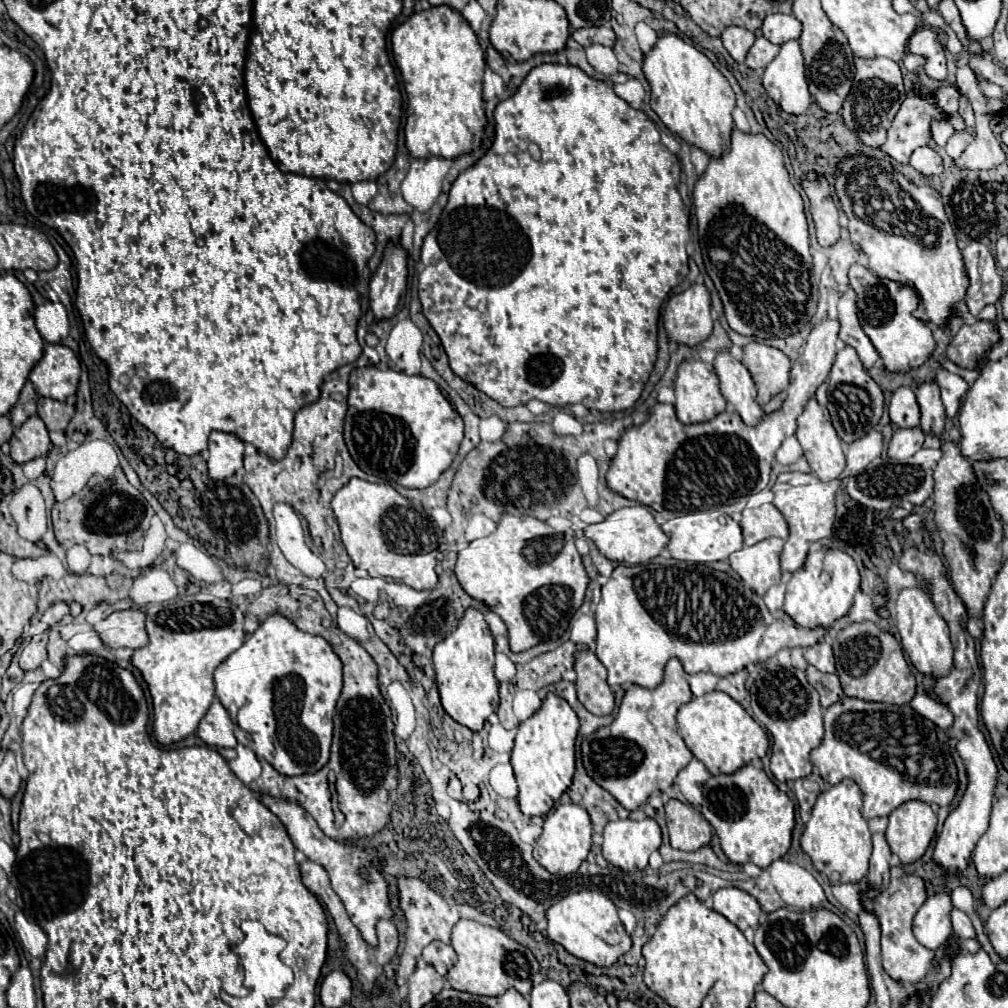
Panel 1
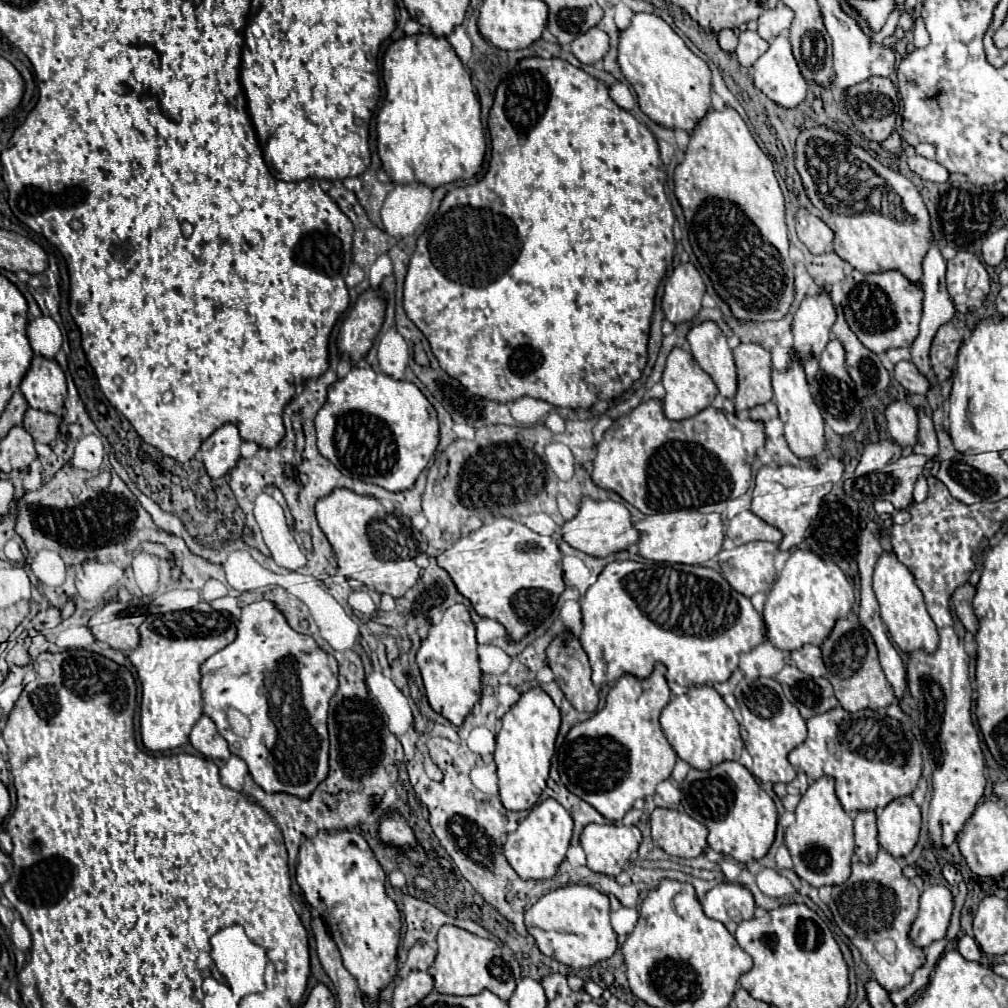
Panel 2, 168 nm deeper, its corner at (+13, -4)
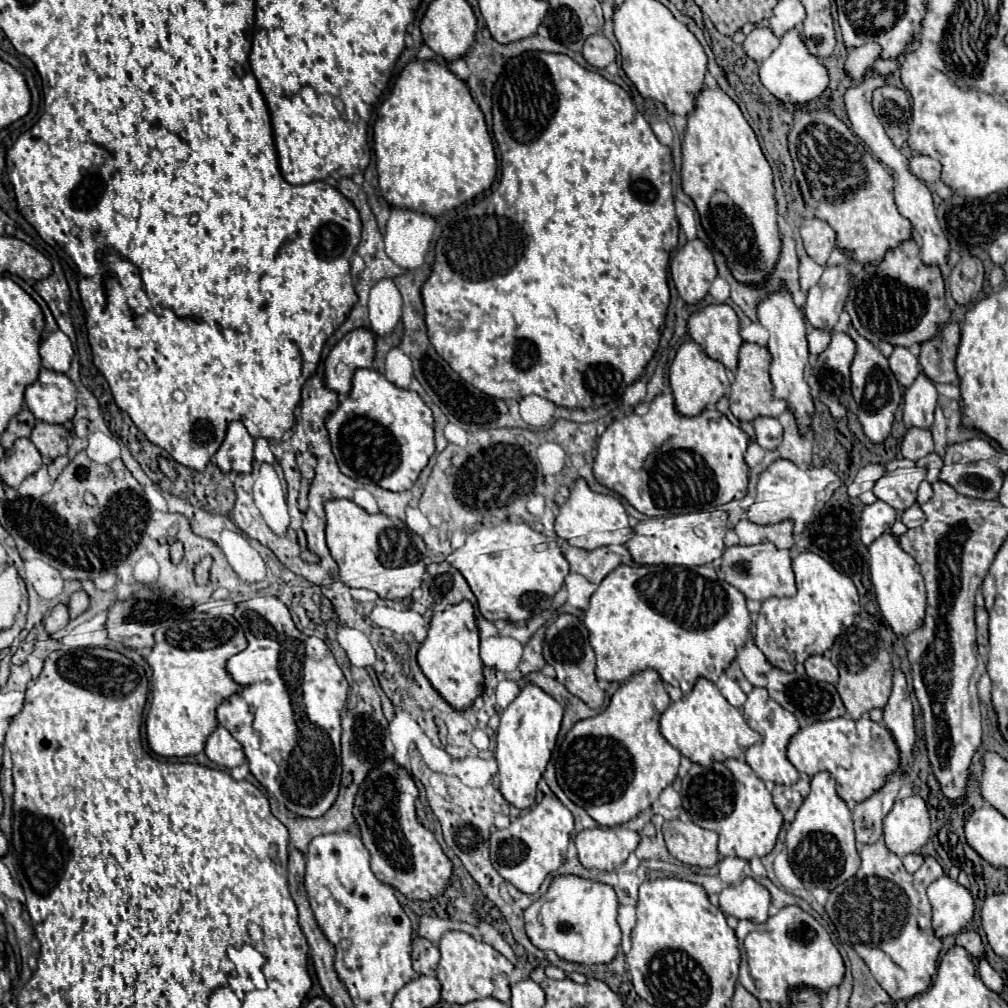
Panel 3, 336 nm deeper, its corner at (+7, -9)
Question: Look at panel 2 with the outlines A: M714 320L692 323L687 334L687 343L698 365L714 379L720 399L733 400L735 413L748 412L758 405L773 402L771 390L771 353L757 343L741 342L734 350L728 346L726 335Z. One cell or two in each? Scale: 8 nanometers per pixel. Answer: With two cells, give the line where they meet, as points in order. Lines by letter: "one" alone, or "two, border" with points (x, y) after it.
A: two, border (733, 350), (732, 358), (736, 373), (736, 390), (733, 399)

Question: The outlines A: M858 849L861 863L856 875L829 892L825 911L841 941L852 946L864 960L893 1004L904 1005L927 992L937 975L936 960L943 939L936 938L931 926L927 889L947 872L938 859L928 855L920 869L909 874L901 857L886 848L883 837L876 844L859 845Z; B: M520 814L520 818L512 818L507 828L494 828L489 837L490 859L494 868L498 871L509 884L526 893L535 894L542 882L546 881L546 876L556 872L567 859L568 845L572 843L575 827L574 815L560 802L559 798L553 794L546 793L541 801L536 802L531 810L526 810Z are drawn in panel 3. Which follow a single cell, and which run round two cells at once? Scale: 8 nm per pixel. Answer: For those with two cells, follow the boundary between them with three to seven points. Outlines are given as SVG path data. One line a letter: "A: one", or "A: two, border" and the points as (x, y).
A: one
B: one

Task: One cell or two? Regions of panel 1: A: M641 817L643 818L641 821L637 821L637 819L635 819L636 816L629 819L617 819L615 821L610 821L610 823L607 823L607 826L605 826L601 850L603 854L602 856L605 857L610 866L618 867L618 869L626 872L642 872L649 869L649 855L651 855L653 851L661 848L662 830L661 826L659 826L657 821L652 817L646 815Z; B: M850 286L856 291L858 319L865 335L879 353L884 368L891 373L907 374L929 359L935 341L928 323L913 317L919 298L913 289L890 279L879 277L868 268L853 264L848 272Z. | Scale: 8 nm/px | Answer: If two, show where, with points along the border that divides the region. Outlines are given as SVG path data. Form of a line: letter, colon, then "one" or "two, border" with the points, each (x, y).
A: one
B: one

